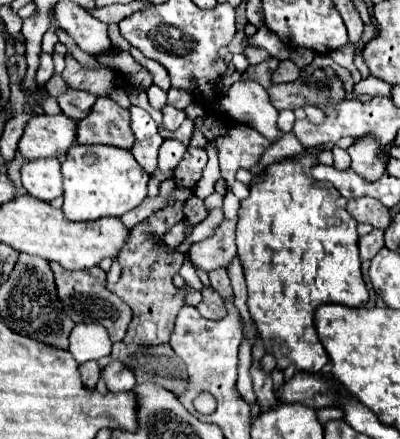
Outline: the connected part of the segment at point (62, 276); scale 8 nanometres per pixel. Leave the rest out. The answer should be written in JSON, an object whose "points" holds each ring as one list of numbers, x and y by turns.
{"points":[[56,262,50,264,50,268,56,276,56,292,60,296,60,304,64,312,68,312,72,322,74,324,100,324,108,330,112,342,120,342,126,334,132,312,116,294,112,294,106,288,106,272,100,266,94,266,88,270,64,270]]}

